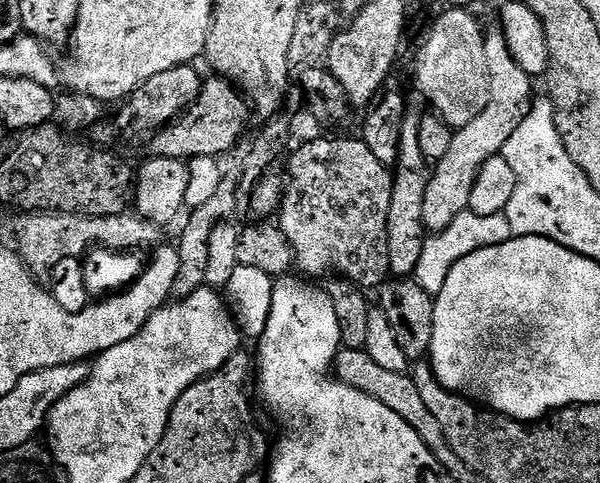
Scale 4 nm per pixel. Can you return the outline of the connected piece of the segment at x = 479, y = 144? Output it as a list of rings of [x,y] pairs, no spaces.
[[[487,27],[484,32],[484,62],[488,62],[488,102],[468,126],[457,129],[452,138],[448,154],[433,165],[430,181],[424,191],[424,222],[430,234],[442,233],[448,229],[460,214],[470,207],[472,190],[484,162],[493,156],[502,155],[505,143],[515,133],[531,106],[535,95],[532,77],[525,73],[513,57],[501,27]]]

